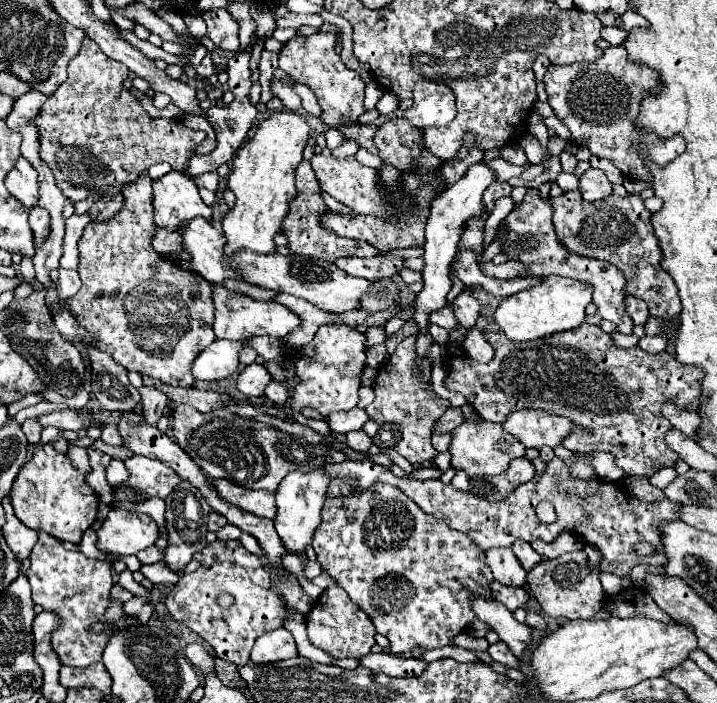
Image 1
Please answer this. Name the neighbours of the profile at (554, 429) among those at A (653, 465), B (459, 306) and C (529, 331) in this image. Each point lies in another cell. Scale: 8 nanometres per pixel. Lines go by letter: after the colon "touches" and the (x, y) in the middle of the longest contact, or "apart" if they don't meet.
A: touches (548, 413)
B: apart
C: apart

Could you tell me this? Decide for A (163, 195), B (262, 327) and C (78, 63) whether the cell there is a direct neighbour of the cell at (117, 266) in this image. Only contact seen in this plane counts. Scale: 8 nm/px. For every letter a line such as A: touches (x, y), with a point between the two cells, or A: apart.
A: touches (152, 203)
B: touches (213, 311)
C: touches (133, 181)

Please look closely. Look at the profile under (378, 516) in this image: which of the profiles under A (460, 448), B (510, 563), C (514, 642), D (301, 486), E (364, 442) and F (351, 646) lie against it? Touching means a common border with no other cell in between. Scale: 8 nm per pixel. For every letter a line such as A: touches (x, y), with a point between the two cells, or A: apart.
A: apart
B: touches (488, 566)
C: touches (471, 604)
D: touches (320, 522)
E: apart
F: touches (357, 607)

